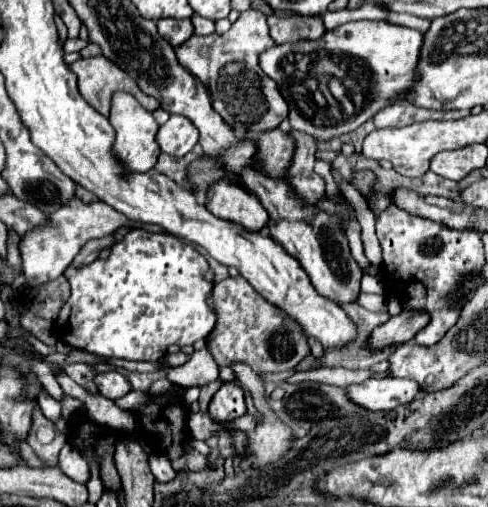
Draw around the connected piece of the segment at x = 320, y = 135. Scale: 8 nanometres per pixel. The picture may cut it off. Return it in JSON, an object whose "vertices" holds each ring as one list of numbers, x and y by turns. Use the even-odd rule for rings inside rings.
{"vertices":[[347,22,335,30,325,32,319,40,291,42,269,48,261,54,261,68,269,74,289,104,289,122,293,128,301,128,319,142,329,142,335,136,357,130,363,122,371,120,379,110,393,104,397,98,409,94,419,82,419,56,423,46,423,32,395,26,389,22]]}

